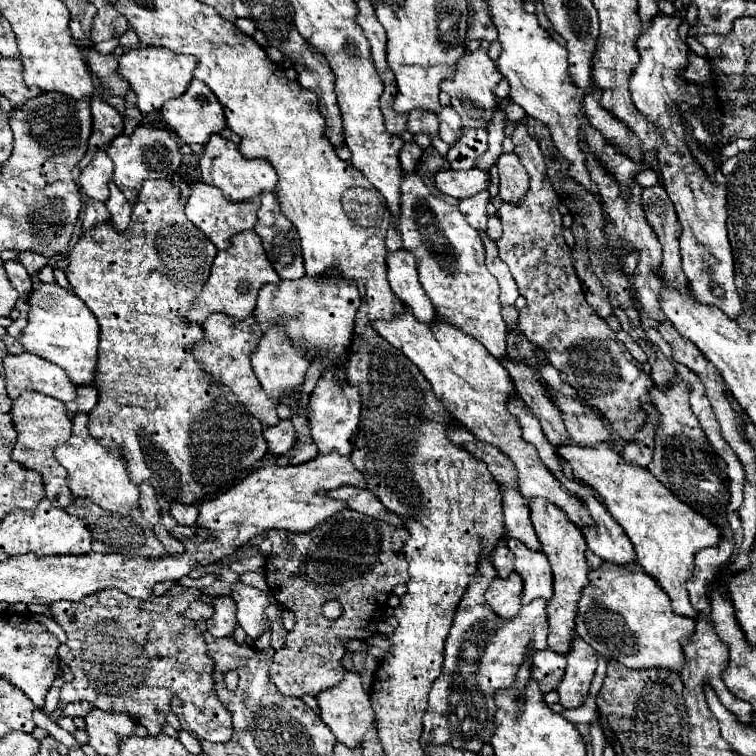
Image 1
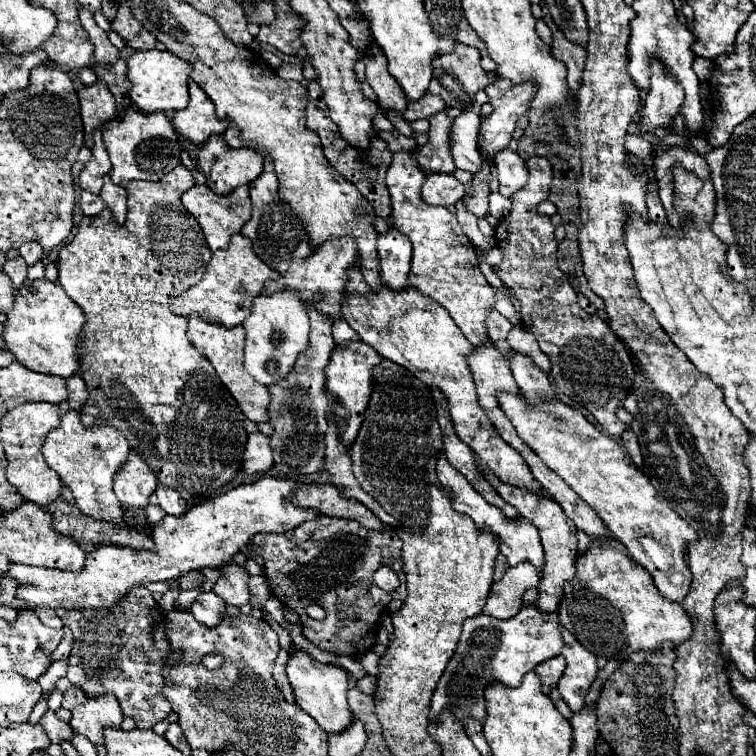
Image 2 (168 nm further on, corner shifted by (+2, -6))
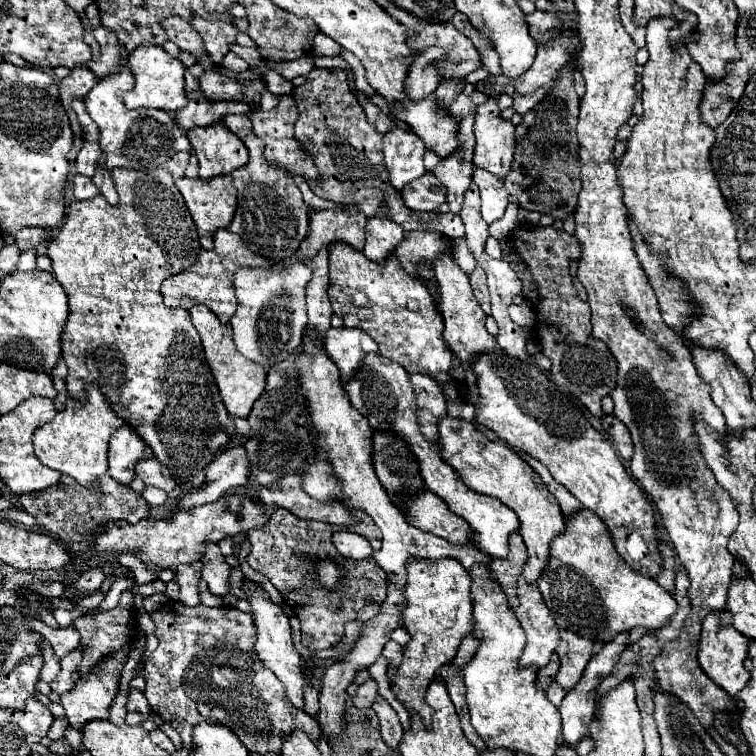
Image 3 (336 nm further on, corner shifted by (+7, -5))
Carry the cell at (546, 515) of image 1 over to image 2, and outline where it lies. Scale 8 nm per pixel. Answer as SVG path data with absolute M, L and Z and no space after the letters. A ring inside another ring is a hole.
M486 471L484 477L492 483L492 487L500 493L500 497L514 505L520 515L530 521L538 533L540 533L540 539L542 539L542 547L544 547L544 571L542 571L542 579L540 579L540 599L538 599L538 609L542 615L548 615L548 613L558 613L558 605L562 601L562 595L564 595L564 583L574 579L576 577L576 555L578 555L578 539L576 539L576 527L574 523L570 523L570 519L566 519L562 507L554 501L554 499L548 499L546 495L538 495L538 493L530 493L530 491L522 491L522 489L516 489L512 485L506 485L502 483L494 473Z

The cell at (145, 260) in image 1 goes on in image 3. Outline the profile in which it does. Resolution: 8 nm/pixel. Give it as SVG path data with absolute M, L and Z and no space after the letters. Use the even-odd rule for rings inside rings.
M181 152L147 172L115 168L111 174L119 204L111 206L103 194L91 200L71 202L61 232L47 244L47 256L53 262L53 274L57 274L69 298L69 316L61 332L61 356L69 368L65 378L69 396L83 400L85 384L97 386L115 414L137 430L147 446L153 448L159 462L169 466L177 484L183 490L197 490L205 484L203 468L215 460L215 452L231 440L229 432L235 426L221 402L189 312L161 304L161 282L191 266L201 250L193 218L173 182L185 176L187 160L189 152Z

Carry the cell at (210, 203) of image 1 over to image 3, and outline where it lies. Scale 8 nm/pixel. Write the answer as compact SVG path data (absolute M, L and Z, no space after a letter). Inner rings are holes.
M229 174L223 176L213 176L209 180L201 180L201 178L179 178L177 182L179 192L185 198L185 204L189 208L189 214L193 216L193 222L197 226L197 234L199 234L199 242L203 248L213 248L213 234L219 228L227 228L233 220L235 214L235 206L237 206L237 190L233 186L233 178Z

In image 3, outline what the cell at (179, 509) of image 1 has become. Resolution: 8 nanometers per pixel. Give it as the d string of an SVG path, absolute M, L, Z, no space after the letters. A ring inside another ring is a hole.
M147 458L135 464L135 474L147 484L147 486L157 486L169 494L169 500L177 500L181 496L181 488L175 482L173 474L165 464L161 464L157 458Z

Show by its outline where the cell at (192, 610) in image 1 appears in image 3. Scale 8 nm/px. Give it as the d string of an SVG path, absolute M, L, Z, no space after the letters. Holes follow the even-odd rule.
M167 600L161 608L151 612L151 620L155 624L159 646L149 654L143 666L143 678L147 682L145 696L151 710L159 714L165 722L169 722L181 734L181 738L193 738L193 726L197 726L197 722L209 720L229 726L249 752L265 750L265 753L281 754L285 734L297 728L305 730L309 738L317 742L319 722L315 718L309 718L303 710L295 708L285 694L285 686L257 662L257 654L253 654L255 634L251 614L229 606L209 608L199 604L191 608L181 602Z

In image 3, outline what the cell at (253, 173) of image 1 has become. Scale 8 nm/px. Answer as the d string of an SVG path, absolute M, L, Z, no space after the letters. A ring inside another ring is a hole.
M223 122L193 128L187 132L187 138L199 158L199 178L231 174L245 166L249 158L245 144Z

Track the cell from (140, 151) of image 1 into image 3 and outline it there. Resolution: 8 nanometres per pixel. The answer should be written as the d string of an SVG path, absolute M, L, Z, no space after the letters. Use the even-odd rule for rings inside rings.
M121 60L119 70L105 78L99 78L99 82L85 96L87 112L101 130L99 142L101 142L101 150L107 156L107 162L105 162L107 170L143 168L145 162L149 160L155 160L155 158L169 160L177 152L191 150L191 144L185 132L177 126L177 122L165 110L157 110L157 108L155 110L147 110L147 108L129 110L123 104L121 94L129 92L131 86L133 86L133 74L127 66L127 60Z

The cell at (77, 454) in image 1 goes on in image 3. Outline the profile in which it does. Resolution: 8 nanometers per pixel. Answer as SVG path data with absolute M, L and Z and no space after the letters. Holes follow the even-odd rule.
M85 386L87 398L81 400L67 400L65 410L57 412L55 418L33 434L33 446L35 456L49 468L59 470L63 474L69 474L79 484L89 488L99 488L97 478L107 472L107 446L111 434L121 426L121 418L113 414L109 404L105 402L105 396L95 386Z

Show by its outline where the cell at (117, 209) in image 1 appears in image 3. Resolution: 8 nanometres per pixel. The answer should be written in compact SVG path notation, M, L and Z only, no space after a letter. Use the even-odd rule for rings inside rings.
M103 164L97 166L95 170L95 176L93 176L93 182L97 184L97 188L101 190L101 194L107 198L109 204L117 204L119 198L117 198L117 192L115 192L115 186L113 186L113 178L111 178L111 172L105 170Z

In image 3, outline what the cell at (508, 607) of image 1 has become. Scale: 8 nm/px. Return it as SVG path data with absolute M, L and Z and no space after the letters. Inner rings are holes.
M509 534L509 556L507 558L495 558L489 568L495 574L497 582L501 584L503 592L507 594L509 606L515 608L517 606L517 596L515 596L515 588L517 588L517 578L523 572L525 566L525 558L527 558L527 550L525 544L521 540L521 536Z

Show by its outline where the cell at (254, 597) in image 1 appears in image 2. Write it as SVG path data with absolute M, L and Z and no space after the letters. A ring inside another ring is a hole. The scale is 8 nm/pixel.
M230 561L220 571L222 571L222 577L216 581L212 591L218 597L222 597L228 605L242 607L242 605L250 603L252 595L250 595L250 589L248 589L248 579L250 579L248 571L240 565L236 565L234 561Z

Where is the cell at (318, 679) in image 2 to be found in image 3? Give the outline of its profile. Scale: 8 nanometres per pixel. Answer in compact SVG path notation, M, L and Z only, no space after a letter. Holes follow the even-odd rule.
M255 590L255 592L247 592L247 600L251 604L251 614L253 614L253 624L257 630L257 640L255 640L255 654L259 658L259 662L269 668L287 688L287 696L289 700L297 706L303 708L303 686L311 682L311 676L305 674L303 670L303 658L295 652L293 642L291 642L291 626L289 620L285 616L285 612L281 610L281 606L277 606L275 602L271 602L269 594L265 590Z

